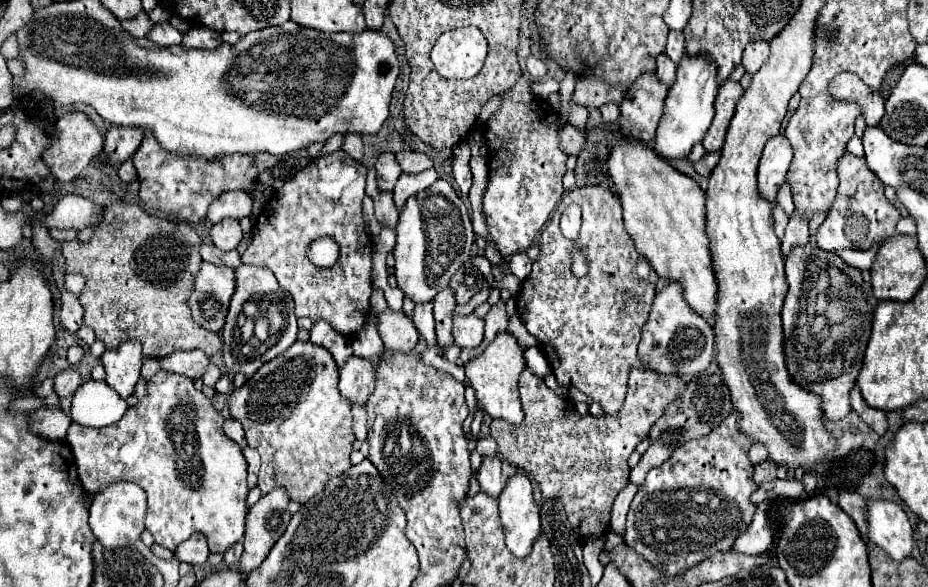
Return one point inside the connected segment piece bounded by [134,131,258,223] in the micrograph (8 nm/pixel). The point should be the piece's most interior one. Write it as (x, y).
(183, 186)

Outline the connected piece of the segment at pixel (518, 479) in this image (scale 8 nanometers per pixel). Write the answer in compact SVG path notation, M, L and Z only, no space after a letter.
M512 475L498 497L506 545L520 559L530 553L540 535L540 511L532 495L530 479L526 475Z

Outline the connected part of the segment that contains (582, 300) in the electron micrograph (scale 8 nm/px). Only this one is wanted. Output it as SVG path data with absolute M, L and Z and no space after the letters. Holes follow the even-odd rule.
M606 179L598 185L578 187L564 195L552 219L540 233L540 247L542 255L538 261L534 261L532 273L522 281L522 287L516 295L518 315L524 317L526 331L538 339L538 347L548 359L558 385L576 387L578 391L590 395L596 403L600 403L604 413L614 415L624 403L630 369L640 367L636 345L640 341L640 329L650 313L656 295L658 275L650 267L650 263L636 251L632 237L622 227L622 205L618 195L608 187ZM570 203L576 203L582 209L582 227L576 241L566 239L558 227L560 215ZM576 249L580 249L588 257L588 275L582 279L574 277L570 271L572 253Z

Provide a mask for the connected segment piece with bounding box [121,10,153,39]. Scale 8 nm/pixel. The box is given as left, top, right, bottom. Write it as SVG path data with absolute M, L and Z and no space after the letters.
M142 10L136 17L130 20L121 21L124 30L128 31L133 37L146 37L148 31L152 29L152 21L149 19L146 12Z

